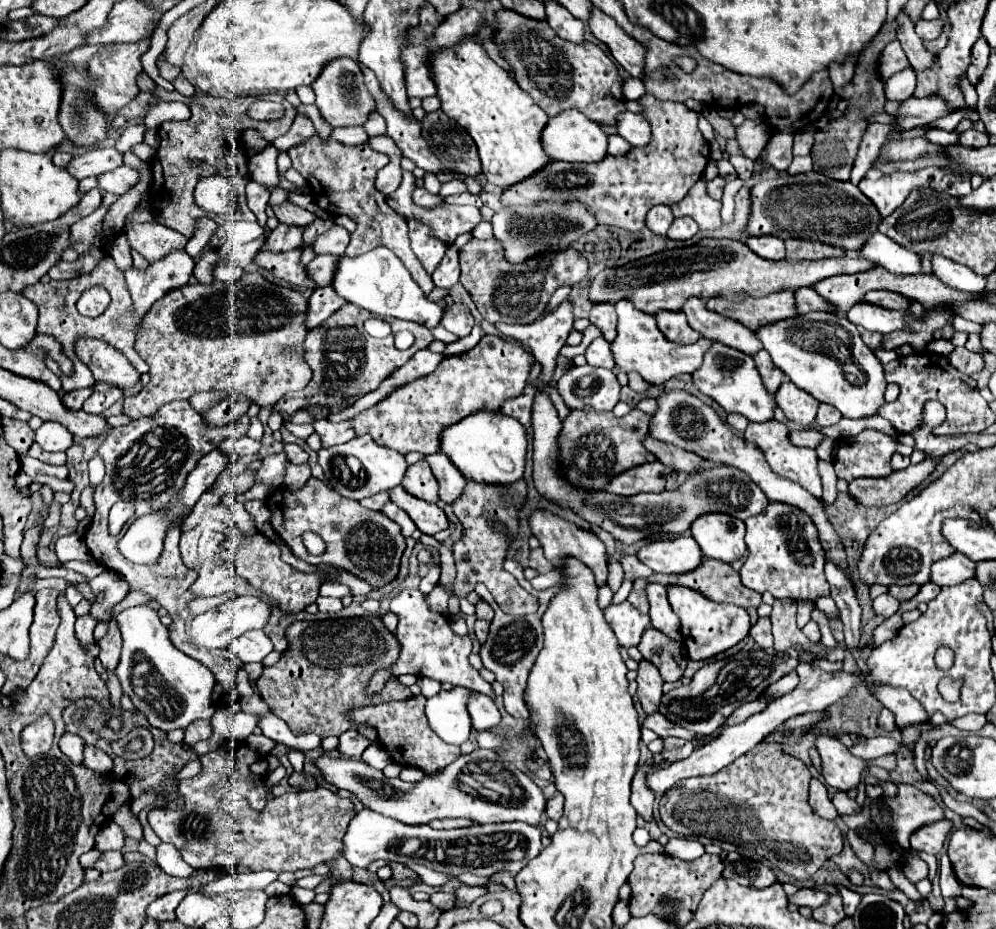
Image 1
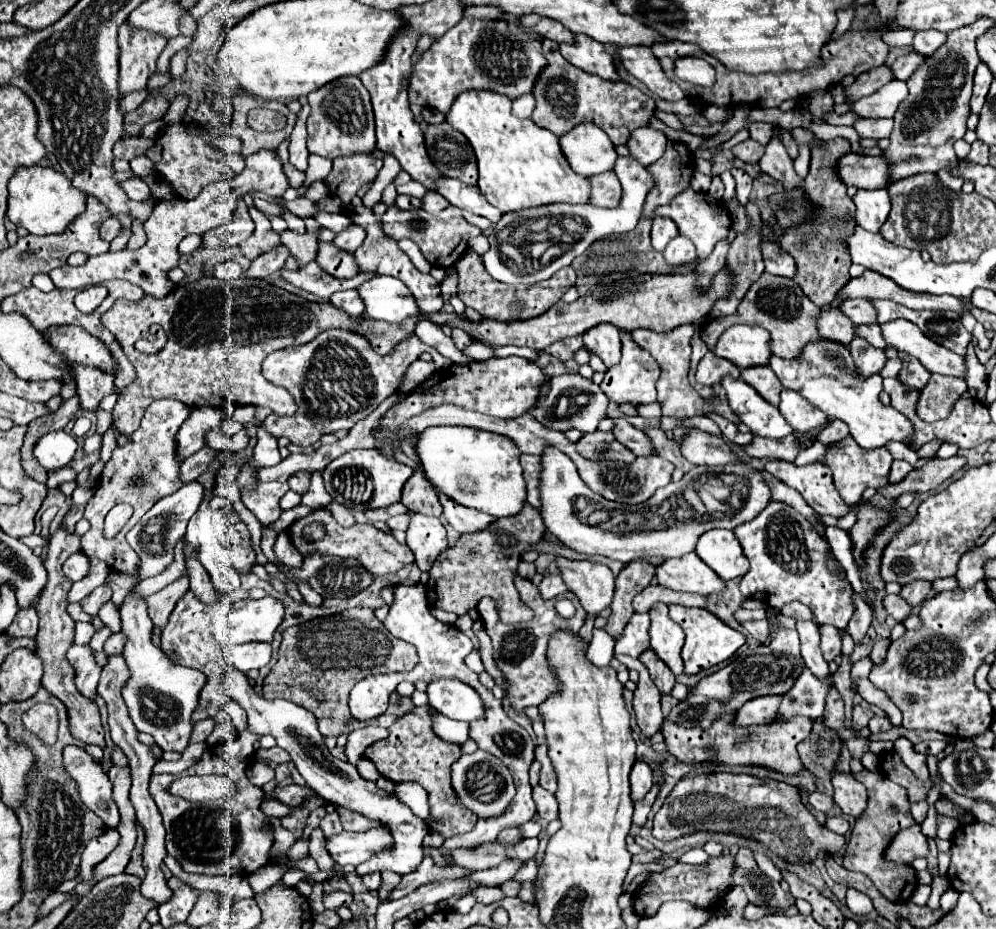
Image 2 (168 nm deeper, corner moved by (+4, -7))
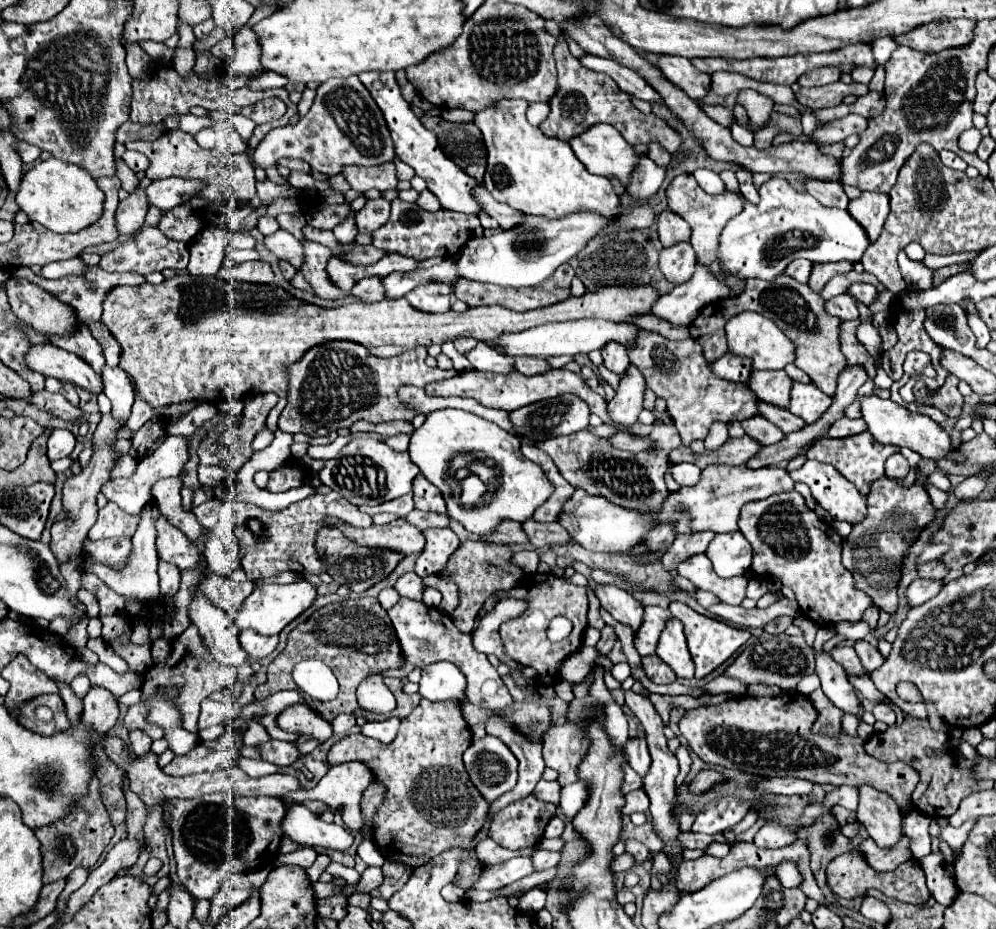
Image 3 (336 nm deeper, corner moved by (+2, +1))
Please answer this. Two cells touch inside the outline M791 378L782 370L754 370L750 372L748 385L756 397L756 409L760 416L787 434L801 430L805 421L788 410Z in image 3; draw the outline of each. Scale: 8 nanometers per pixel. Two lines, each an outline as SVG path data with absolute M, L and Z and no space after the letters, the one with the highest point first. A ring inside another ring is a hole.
M754 370L750 372L748 385L755 397L782 408L788 408L790 402L791 378L782 370Z
M756 399L756 409L758 415L775 424L785 434L801 430L806 425L802 418L792 414L788 408L782 408L781 406L775 406Z

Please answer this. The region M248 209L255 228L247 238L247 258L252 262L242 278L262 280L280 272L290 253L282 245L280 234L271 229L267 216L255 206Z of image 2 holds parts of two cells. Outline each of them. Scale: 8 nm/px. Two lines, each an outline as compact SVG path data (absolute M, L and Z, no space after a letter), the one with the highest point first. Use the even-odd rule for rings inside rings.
M255 206L248 209L251 219L255 222L253 234L247 238L247 258L252 261L278 248L282 245L282 242L280 234L271 229L269 219L261 210L258 210Z
M285 245L278 246L252 260L248 270L242 272L242 278L262 280L271 277L284 268L285 261L289 256L289 249L286 249Z

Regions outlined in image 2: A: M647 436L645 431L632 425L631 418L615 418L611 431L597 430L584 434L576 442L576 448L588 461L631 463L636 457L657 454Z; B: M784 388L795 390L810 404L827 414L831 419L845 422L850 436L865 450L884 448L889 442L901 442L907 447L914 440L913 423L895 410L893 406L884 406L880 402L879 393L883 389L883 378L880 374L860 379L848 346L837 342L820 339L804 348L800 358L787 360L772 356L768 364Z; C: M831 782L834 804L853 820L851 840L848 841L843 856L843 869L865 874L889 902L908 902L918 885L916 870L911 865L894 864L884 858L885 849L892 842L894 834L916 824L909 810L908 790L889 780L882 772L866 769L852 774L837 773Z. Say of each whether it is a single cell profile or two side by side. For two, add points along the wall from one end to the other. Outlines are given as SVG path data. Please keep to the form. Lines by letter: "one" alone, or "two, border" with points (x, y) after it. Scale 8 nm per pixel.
A: two, border (609, 431), (622, 443), (635, 457)
B: one
C: two, border (852, 774), (864, 787), (867, 794), (865, 809), (853, 820)

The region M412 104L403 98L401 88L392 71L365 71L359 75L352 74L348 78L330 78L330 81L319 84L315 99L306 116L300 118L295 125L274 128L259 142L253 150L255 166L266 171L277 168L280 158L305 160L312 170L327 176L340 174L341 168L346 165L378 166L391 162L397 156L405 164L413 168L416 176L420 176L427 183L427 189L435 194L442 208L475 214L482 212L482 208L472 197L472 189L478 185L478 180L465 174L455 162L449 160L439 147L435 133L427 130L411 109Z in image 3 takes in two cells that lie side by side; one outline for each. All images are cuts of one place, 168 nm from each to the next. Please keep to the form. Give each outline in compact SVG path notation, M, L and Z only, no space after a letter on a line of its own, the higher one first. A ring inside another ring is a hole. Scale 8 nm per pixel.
M365 71L358 75L359 80L371 97L375 99L377 106L387 124L387 129L393 142L395 155L405 164L413 168L416 176L420 176L427 183L427 189L435 194L442 208L462 212L466 214L475 214L482 212L482 208L472 197L472 189L478 185L478 180L465 174L455 162L449 160L439 147L435 133L427 130L411 109L412 104L403 98L401 88L392 71Z
M352 74L348 78L330 78L330 81L319 84L311 109L306 116L300 118L299 122L293 126L274 128L268 133L259 142L259 146L253 150L255 166L264 171L277 168L277 161L280 158L298 158L305 160L312 170L331 177L340 174L341 168L346 165L378 166L385 162L391 162L396 157L390 132L387 129L381 109L356 74Z

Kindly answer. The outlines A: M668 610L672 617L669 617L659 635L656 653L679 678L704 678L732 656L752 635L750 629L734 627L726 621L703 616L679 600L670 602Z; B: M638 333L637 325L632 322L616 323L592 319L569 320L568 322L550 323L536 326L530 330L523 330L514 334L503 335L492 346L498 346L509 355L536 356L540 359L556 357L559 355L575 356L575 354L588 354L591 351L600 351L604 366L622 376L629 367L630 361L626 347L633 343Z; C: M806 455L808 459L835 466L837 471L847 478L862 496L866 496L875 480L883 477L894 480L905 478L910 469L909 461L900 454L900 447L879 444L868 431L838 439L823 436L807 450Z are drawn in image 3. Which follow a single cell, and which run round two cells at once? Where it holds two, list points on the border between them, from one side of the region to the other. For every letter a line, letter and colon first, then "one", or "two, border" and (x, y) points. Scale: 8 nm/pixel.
A: two, border (672, 617), (676, 617), (683, 626), (687, 648), (694, 666), (694, 675)
B: two, border (625, 347), (618, 341), (611, 340), (600, 351)
C: two, border (899, 451), (897, 450), (884, 462), (885, 476)

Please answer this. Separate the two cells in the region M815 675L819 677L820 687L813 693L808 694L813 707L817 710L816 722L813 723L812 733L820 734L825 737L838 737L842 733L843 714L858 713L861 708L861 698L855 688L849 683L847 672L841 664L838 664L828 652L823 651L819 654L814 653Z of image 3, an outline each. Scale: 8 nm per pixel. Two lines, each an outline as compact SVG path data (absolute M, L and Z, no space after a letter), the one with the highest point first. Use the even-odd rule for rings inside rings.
M828 652L814 653L815 675L819 677L820 688L834 706L843 712L855 715L861 708L861 698L849 683L847 672Z
M820 687L808 694L808 697L817 710L817 718L816 722L813 723L812 733L825 737L838 737L843 731L841 720L843 720L843 714L846 713L841 708L834 706Z

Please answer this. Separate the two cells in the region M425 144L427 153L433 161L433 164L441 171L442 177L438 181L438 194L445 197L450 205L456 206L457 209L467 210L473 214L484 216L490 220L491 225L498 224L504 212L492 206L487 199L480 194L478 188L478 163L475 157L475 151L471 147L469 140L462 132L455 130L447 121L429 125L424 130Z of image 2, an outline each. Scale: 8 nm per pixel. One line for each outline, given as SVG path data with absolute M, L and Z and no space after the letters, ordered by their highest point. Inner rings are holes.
M445 121L441 124L429 125L424 130L424 138L427 153L433 164L441 171L442 177L454 178L469 186L478 185L478 163L475 151L462 132L455 130Z
M441 177L437 185L438 194L445 197L450 205L457 209L467 210L473 214L484 216L490 220L491 225L498 224L504 212L492 206L487 199L480 194L478 185L469 186L454 178Z

